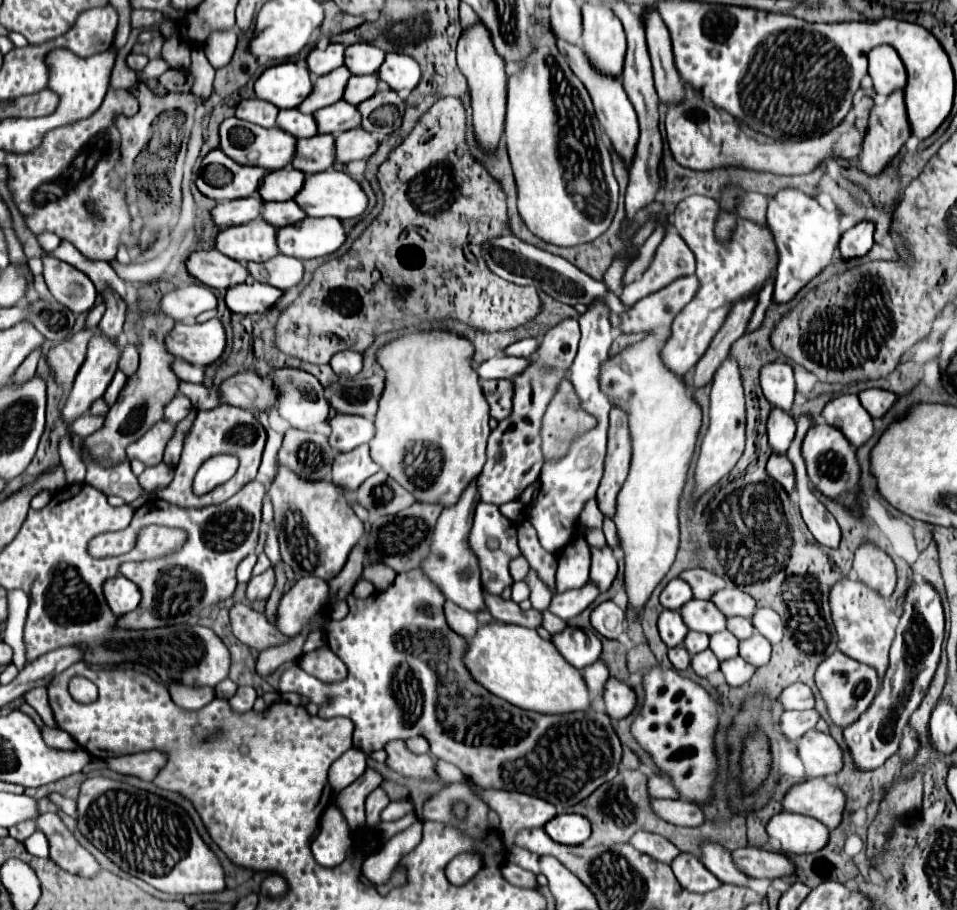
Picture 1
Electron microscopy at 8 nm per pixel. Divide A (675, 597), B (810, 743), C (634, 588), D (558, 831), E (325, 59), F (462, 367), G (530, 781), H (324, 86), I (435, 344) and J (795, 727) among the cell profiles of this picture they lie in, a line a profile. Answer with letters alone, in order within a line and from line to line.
A
B
C
D
E
F I
G
H
J

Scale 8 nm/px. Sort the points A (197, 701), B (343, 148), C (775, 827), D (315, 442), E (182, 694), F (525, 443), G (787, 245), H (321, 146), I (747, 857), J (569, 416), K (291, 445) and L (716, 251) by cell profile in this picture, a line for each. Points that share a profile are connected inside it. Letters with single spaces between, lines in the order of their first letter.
A E
B
C
D K
F
G
H
I
J
L

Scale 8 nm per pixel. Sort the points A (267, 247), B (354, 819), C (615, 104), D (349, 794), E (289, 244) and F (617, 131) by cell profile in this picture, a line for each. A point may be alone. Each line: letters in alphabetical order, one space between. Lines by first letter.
A
B D
C F
E

